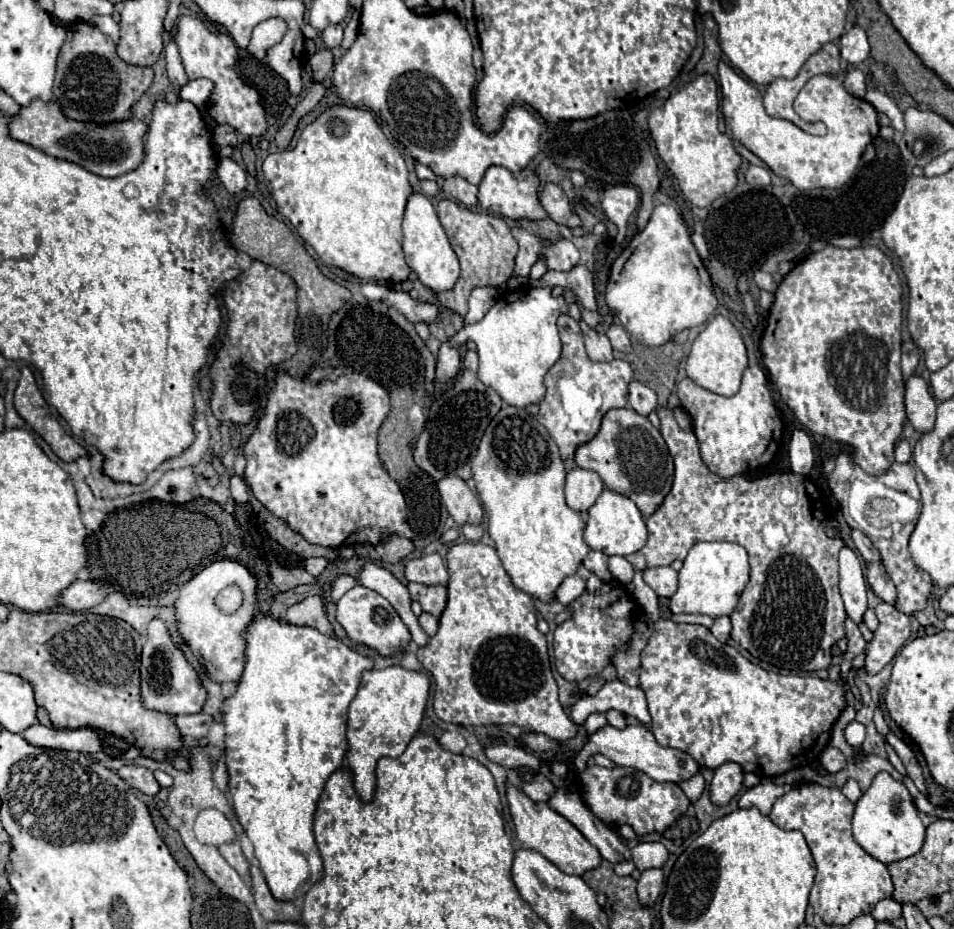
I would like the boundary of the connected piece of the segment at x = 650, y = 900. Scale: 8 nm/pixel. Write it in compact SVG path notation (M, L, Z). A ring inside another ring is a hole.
M646 869L642 871L640 879L638 879L638 897L642 901L642 905L654 905L660 891L662 891L662 883L664 883L664 875L662 869Z

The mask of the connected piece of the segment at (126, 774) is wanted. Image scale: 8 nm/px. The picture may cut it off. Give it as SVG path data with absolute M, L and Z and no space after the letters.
M126 765L126 767L120 767L118 769L118 775L134 789L146 793L146 795L156 795L160 791L160 785L158 781L154 779L152 771L150 769L144 769L144 767L136 767L136 765Z

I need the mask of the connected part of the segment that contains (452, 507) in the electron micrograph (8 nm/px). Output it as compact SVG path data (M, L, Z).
M442 477L436 485L442 495L442 503L446 505L448 513L458 525L464 523L478 525L482 521L484 511L480 499L474 491L470 491L466 481L462 481L460 477Z

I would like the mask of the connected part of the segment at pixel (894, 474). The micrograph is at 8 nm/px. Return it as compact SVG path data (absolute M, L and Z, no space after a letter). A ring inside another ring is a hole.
M892 463L890 469L884 473L884 479L880 479L886 487L894 487L906 495L912 495L918 499L920 491L914 481L914 465L912 463Z

